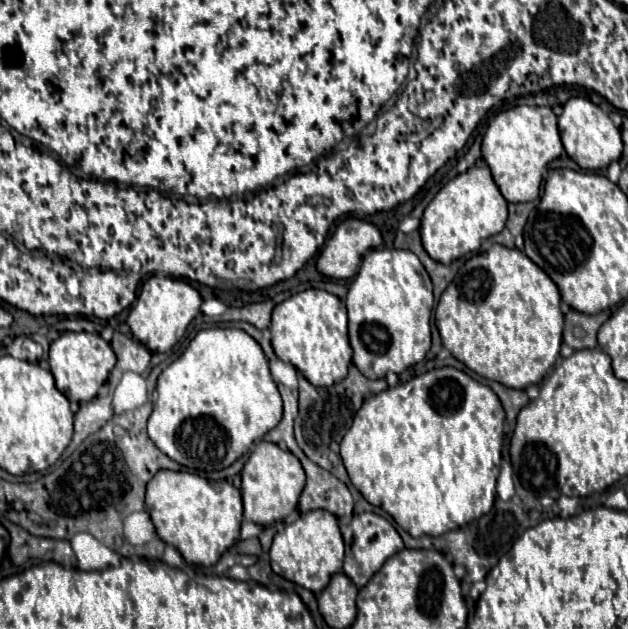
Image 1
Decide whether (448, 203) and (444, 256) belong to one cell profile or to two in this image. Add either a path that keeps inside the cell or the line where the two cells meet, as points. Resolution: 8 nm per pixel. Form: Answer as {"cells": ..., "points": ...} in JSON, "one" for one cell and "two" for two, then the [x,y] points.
{"cells":"one","points":[[437,252]]}

